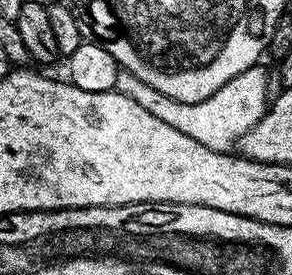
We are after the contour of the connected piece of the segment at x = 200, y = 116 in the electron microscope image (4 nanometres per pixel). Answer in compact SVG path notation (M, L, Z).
M257 63L246 71L234 75L234 79L230 79L230 83L218 87L218 91L214 91L214 95L210 99L202 99L202 103L178 103L178 99L170 99L170 95L162 95L162 91L154 91L154 87L150 87L150 83L142 83L142 79L138 79L138 75L130 75L130 71L125 69L121 69L118 75L115 92L134 99L134 103L138 103L138 107L146 107L146 111L150 111L150 115L162 119L162 123L170 123L170 127L178 127L178 131L182 131L182 135L190 135L190 139L198 139L198 143L202 143L206 147L217 149L219 153L227 153L239 146L240 140L264 118L264 114L268 111L270 104L268 73L262 66L263 64Z

